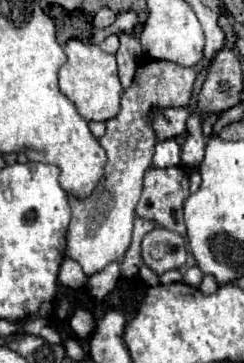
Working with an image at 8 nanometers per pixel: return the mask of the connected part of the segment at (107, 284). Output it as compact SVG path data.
M110 263L106 269L88 277L88 291L96 301L102 301L114 287L120 277L120 263Z

